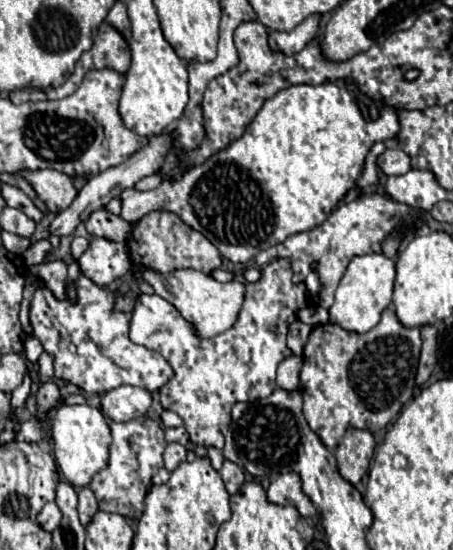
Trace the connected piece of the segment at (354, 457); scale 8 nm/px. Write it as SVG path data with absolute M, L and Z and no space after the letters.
M349 429L335 449L337 469L343 479L357 485L367 473L375 451L375 439L365 429Z

